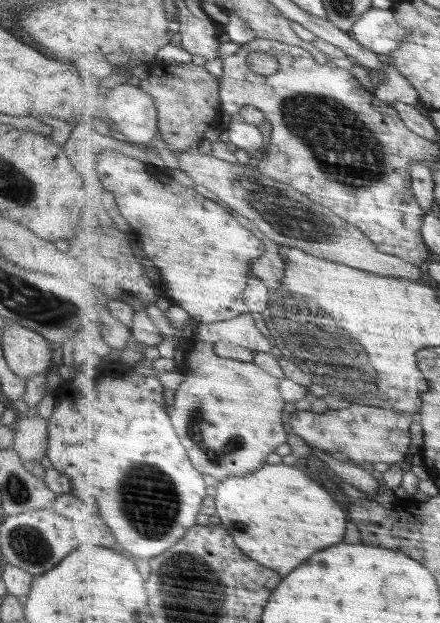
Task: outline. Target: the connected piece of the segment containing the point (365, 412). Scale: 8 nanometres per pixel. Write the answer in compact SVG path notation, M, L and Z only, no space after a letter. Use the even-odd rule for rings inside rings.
M355 404L351 406L351 409L331 410L327 413L314 413L313 411L293 412L290 418L290 431L299 435L305 441L311 445L317 445L321 449L327 449L327 451L339 451L351 459L360 463L379 463L379 461L385 461L385 463L400 464L410 457L409 447L411 447L411 427L413 427L413 417L409 415L401 415L401 413L395 413L389 409L385 409L377 406L368 406L367 404Z

